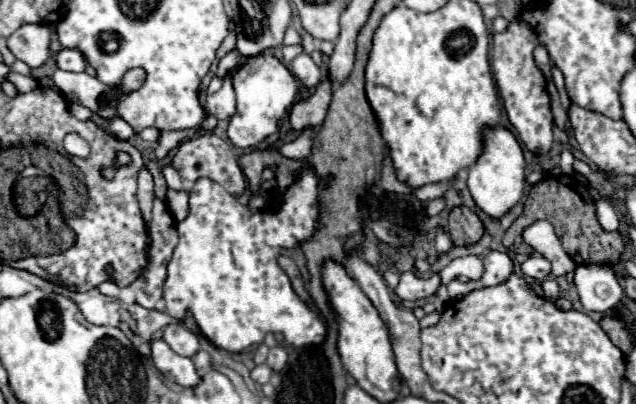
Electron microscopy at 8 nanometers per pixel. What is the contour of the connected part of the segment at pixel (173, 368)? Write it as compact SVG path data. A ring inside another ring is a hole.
M152 340L152 360L156 368L172 382L178 382L180 386L196 386L200 382L200 376L196 374L194 362L186 356L180 356L172 352L172 348L164 340Z

